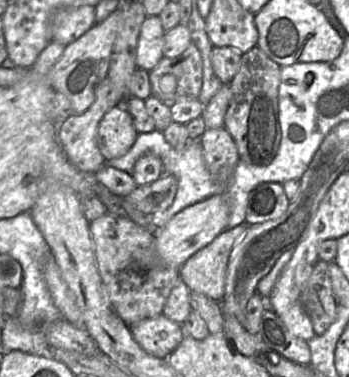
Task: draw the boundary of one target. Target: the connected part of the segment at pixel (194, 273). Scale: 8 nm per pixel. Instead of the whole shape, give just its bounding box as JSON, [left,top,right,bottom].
[179,223,248,302]

